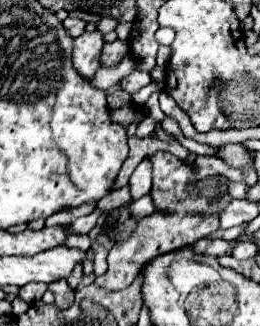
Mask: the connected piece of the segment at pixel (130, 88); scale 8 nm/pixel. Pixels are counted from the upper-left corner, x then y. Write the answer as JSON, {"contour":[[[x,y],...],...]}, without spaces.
{"contour":[[[135,70],[133,74],[129,74],[129,76],[125,76],[121,80],[121,88],[133,94],[133,92],[141,90],[143,86],[147,86],[149,82],[151,82],[151,76],[149,74],[141,74],[141,70]]]}

